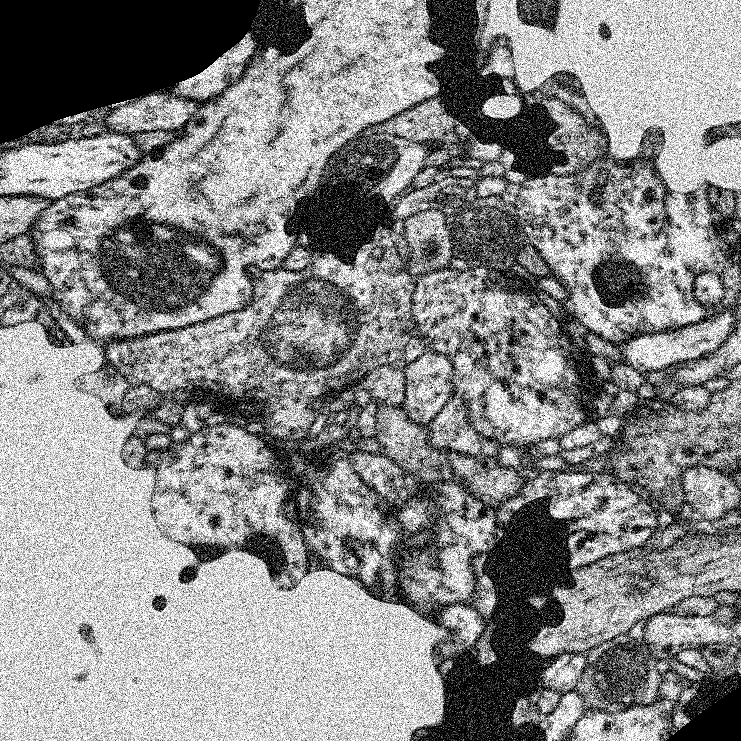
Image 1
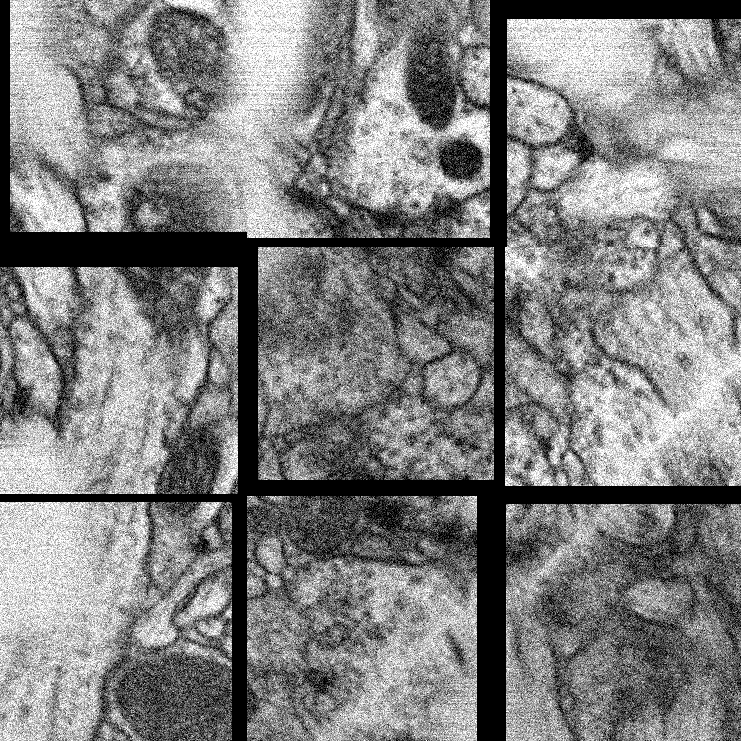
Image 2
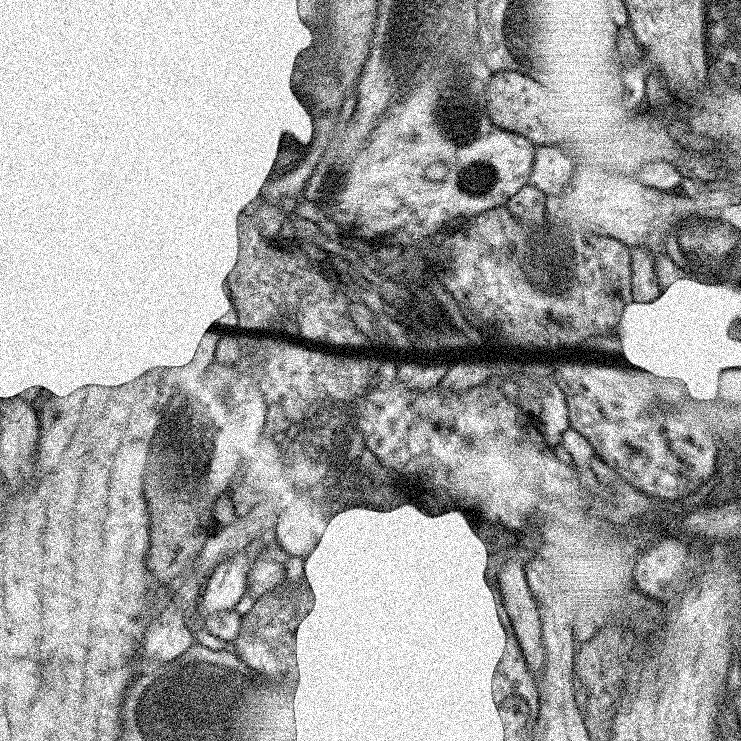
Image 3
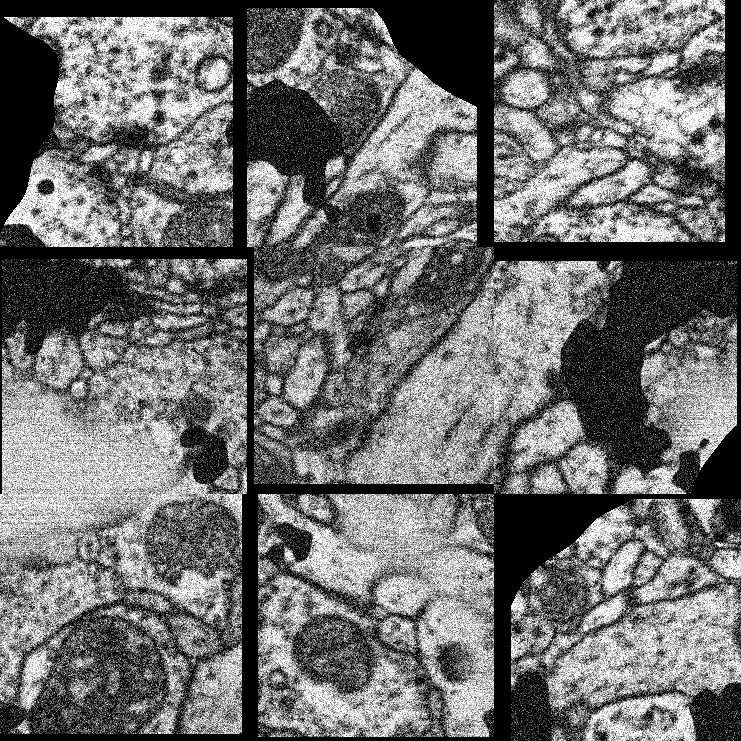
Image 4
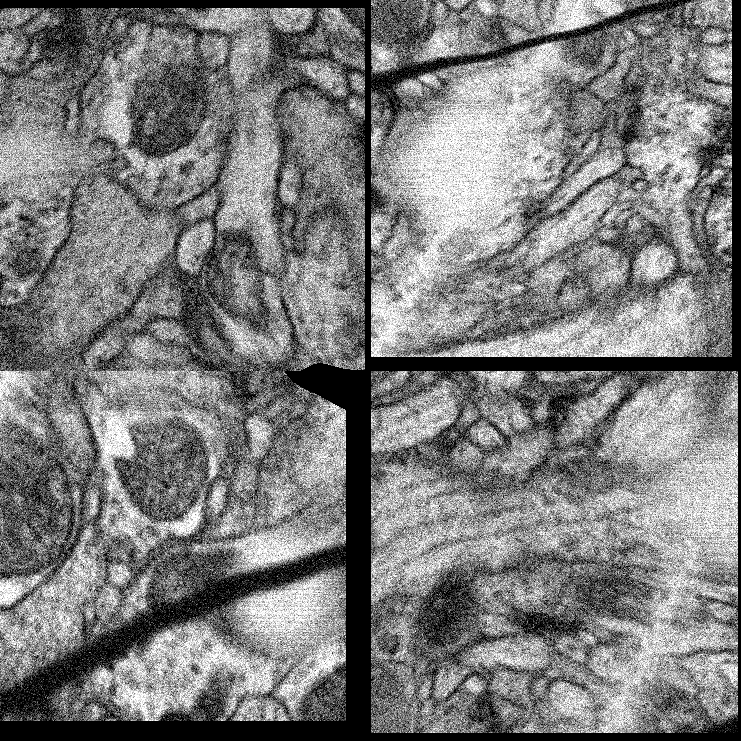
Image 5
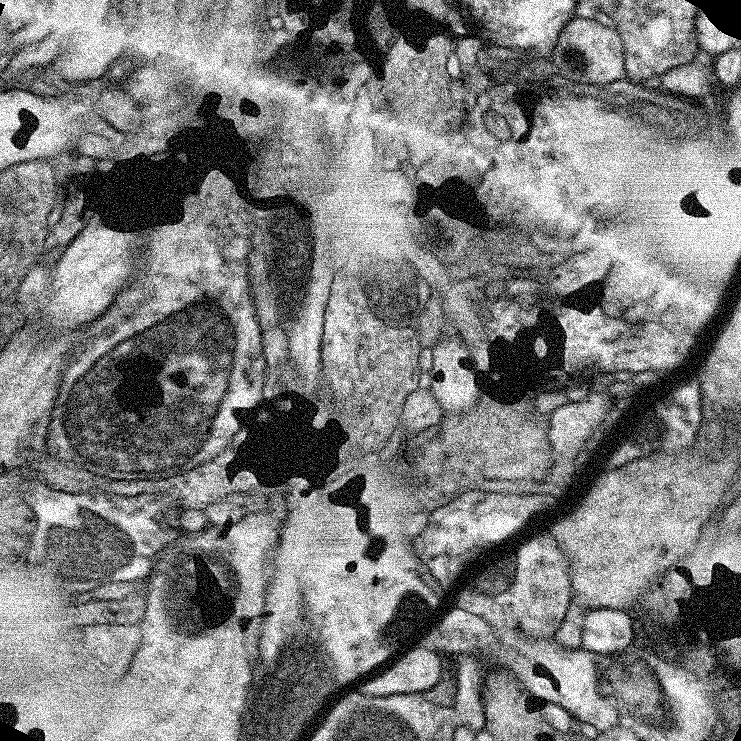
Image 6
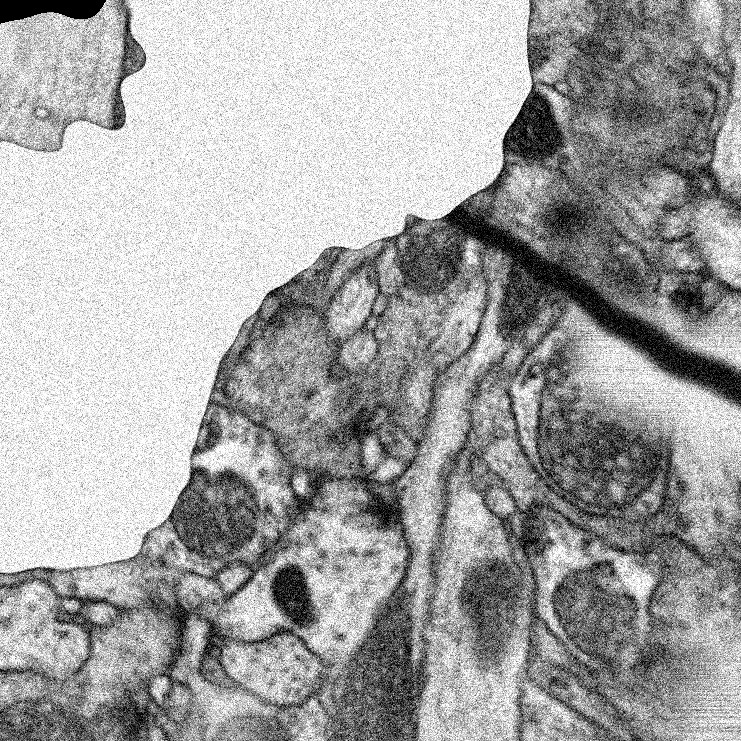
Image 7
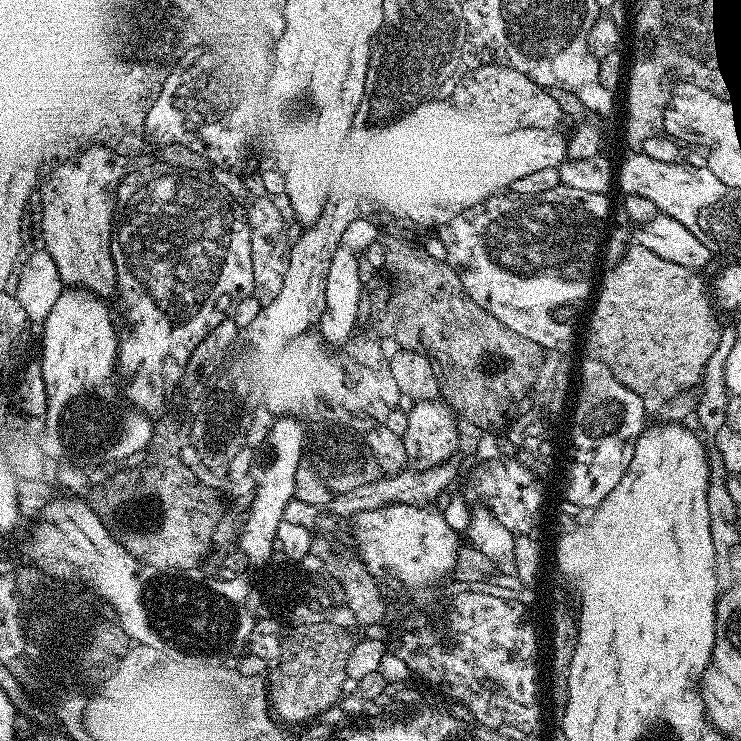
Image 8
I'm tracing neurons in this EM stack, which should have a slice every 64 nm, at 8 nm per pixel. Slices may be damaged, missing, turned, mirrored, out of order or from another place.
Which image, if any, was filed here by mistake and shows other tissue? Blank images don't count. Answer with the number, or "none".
none

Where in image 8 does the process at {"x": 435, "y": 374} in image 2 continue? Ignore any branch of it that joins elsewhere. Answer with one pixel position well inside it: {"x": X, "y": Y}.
{"x": 433, "y": 435}

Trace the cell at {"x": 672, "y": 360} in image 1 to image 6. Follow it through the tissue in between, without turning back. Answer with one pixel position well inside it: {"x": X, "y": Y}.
{"x": 576, "y": 277}

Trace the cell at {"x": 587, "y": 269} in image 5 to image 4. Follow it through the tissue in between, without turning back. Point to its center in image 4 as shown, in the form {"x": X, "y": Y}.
{"x": 519, "y": 124}

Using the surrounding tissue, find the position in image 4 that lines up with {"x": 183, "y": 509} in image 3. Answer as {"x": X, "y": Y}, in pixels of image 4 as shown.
{"x": 396, "y": 334}

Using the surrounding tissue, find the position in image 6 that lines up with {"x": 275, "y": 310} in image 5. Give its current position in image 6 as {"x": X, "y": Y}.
{"x": 648, "y": 732}

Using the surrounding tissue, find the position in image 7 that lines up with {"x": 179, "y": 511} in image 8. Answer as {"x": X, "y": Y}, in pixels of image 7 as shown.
{"x": 526, "y": 227}

